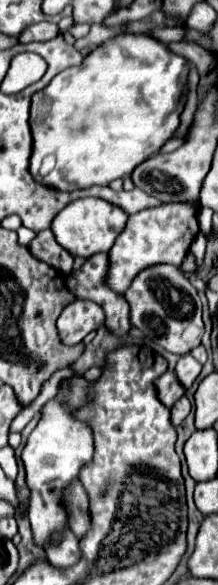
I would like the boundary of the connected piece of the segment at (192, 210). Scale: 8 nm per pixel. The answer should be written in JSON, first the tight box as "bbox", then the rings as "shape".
{"bbox":[108,202,198,292],"shape":[[[172,202],[172,204],[160,204],[156,208],[148,208],[142,212],[136,212],[128,218],[128,224],[124,232],[116,238],[108,258],[110,258],[110,268],[108,268],[108,288],[114,292],[126,292],[134,276],[152,266],[152,264],[180,264],[194,238],[198,236],[198,206],[196,202]]]}

